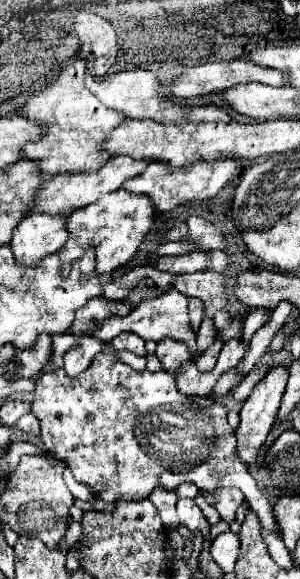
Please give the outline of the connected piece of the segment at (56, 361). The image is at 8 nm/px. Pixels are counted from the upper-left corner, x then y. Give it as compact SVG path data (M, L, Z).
M53 335L53 357L51 357L51 363L43 369L43 371L49 371L51 367L61 367L63 365L63 355L75 347L75 343L79 343L79 337L75 335Z

